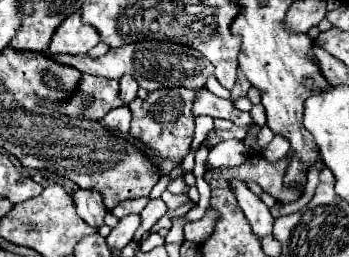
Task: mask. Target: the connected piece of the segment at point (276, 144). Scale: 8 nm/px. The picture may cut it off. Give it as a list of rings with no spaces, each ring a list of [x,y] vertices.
[[[274,135],[274,139],[270,141],[270,145],[266,149],[262,149],[262,155],[266,159],[274,161],[274,159],[284,157],[288,151],[290,151],[290,141],[286,137],[282,137],[282,135]]]

